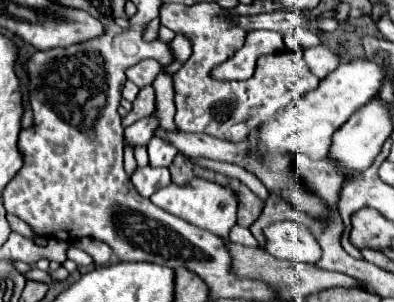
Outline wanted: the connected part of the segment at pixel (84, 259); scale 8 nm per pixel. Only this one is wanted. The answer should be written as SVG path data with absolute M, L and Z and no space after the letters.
M74 245L68 249L68 259L76 261L76 263L80 263L80 265L90 265L90 263L94 263L94 261L92 261L92 257L90 257L88 253L84 253L84 251L76 249Z

